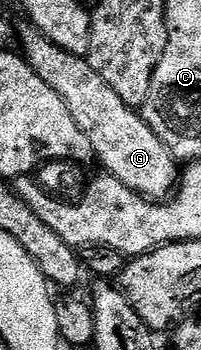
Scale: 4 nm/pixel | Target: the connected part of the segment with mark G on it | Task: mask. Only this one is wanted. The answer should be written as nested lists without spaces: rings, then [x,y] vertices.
[[[23,22],[20,28],[18,25],[17,44],[18,40],[27,65],[35,71],[37,78],[41,78],[41,82],[45,82],[45,86],[49,86],[49,90],[57,90],[57,98],[61,98],[69,114],[73,114],[73,122],[77,122],[91,144],[94,159],[103,163],[102,171],[116,176],[140,196],[155,202],[166,199],[178,185],[179,164],[153,134],[142,115],[121,102],[115,91],[109,90],[109,82],[105,82],[105,78],[101,78],[101,74],[97,74],[84,57],[66,52],[34,24]]]

